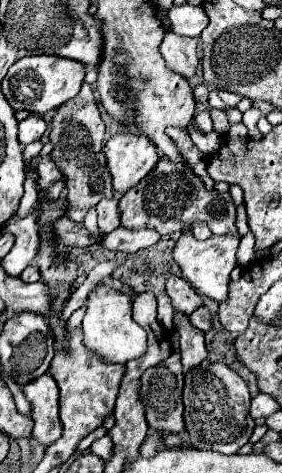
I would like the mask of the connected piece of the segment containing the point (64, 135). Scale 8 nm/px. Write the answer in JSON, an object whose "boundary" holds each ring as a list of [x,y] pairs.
{"boundary":[[[84,82],[80,94],[76,98],[70,98],[62,106],[54,110],[52,122],[50,122],[50,142],[54,144],[54,150],[50,158],[56,162],[58,170],[66,178],[66,214],[69,219],[81,222],[90,208],[98,204],[100,198],[104,198],[106,192],[114,192],[112,188],[112,174],[106,166],[106,156],[102,152],[104,146],[104,122],[100,118],[98,106],[92,96],[90,84]]]}

